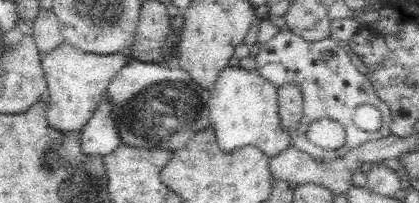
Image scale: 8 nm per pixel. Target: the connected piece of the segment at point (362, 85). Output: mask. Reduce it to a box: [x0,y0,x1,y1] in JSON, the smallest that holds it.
[255,30,392,160]

